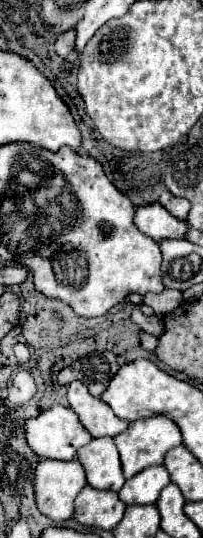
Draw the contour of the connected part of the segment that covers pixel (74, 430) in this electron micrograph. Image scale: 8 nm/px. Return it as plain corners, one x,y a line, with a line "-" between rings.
55,405
39,413
39,417
25,423
25,435
29,447
39,455
39,459
77,459
77,449
87,445
93,437
81,423
77,415
63,405

